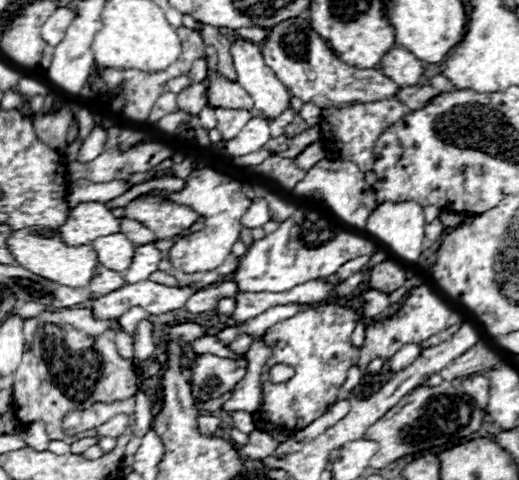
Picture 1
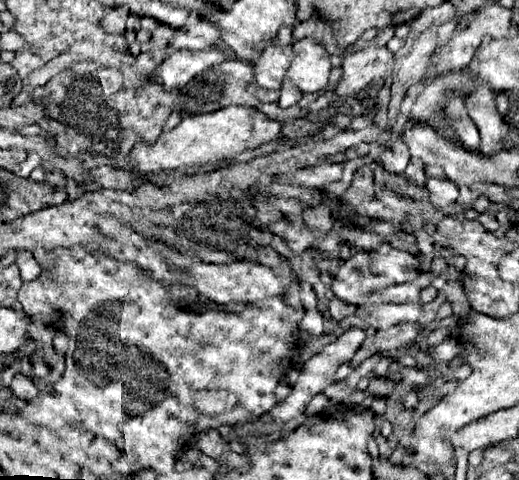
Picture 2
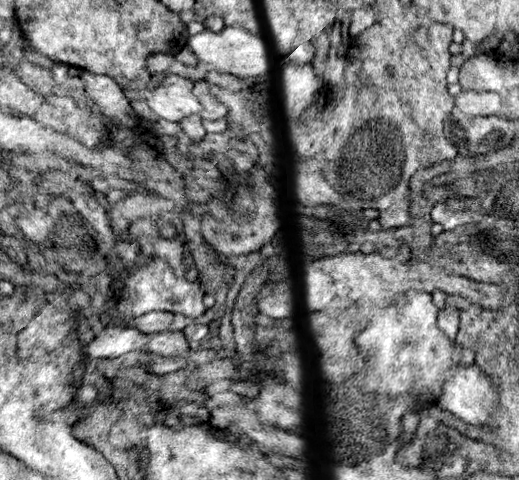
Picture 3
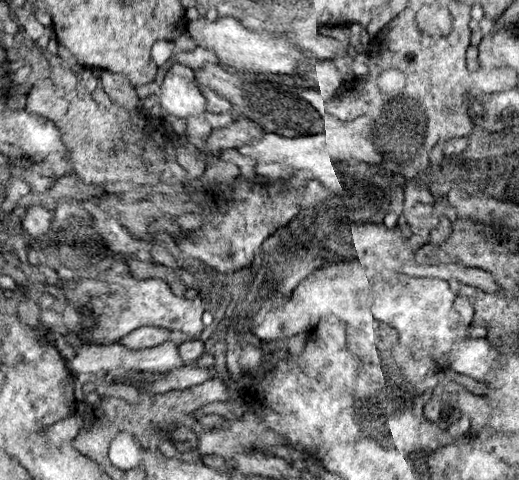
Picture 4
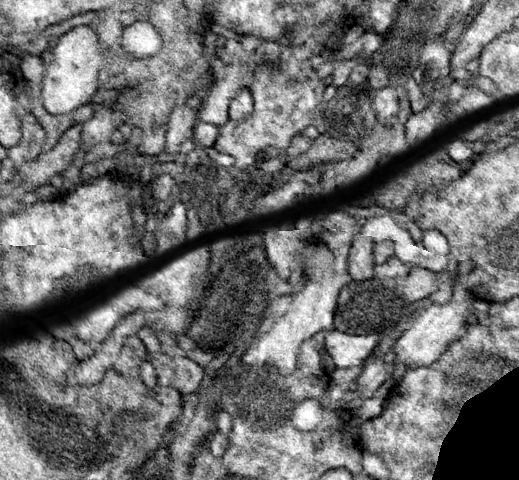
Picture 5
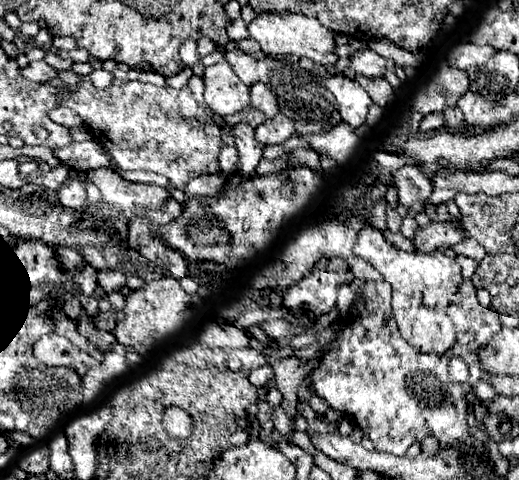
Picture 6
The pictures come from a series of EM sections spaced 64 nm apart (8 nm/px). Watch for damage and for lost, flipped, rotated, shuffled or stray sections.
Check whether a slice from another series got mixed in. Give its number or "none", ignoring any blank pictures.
1

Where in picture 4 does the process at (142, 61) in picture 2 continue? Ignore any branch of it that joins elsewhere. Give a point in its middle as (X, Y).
(361, 64)

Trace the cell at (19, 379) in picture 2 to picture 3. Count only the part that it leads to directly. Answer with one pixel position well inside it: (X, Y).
(457, 465)

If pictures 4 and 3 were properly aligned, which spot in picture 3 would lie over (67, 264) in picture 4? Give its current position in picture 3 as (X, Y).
(66, 268)

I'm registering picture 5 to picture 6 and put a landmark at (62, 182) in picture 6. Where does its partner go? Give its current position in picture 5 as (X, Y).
(405, 96)

